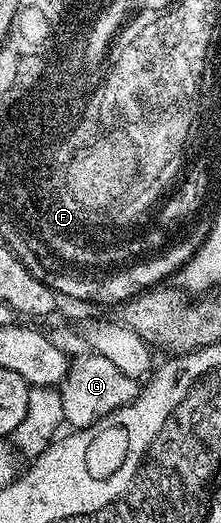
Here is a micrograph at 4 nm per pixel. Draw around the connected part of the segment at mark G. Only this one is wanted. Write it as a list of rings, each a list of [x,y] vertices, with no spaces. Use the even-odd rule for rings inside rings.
[[[100,355],[92,356],[81,357],[78,361],[74,360],[69,366],[64,381],[59,386],[63,399],[65,425],[74,430],[89,429],[96,425],[109,413],[122,409],[124,405],[130,405],[139,392],[138,382],[123,375],[119,371],[119,367],[115,367],[115,363],[111,363],[111,359]]]

